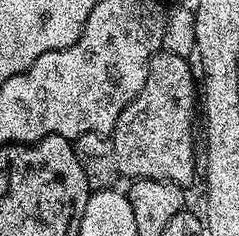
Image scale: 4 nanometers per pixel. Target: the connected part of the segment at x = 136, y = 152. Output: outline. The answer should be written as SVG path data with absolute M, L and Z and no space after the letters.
M167 49L157 51L148 63L146 81L142 85L138 97L134 97L134 101L130 101L130 105L126 105L126 109L122 109L110 136L121 176L127 177L129 180L153 179L154 181L170 181L188 185L195 169L196 172L198 169L196 147L192 144L192 118L195 115L197 118L198 79L194 74L193 64L191 67L182 56L175 55L174 52L167 51Z

